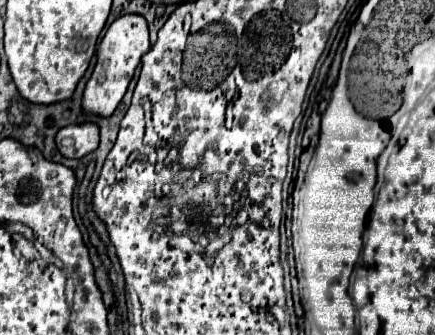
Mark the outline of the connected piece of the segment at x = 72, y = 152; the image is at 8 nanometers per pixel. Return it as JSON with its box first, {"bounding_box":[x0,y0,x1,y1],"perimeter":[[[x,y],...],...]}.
{"bounding_box":[56,122,100,158],"perimeter":[[[94,122],[68,124],[56,134],[56,146],[66,158],[82,158],[96,150],[100,142],[100,128]]]}

